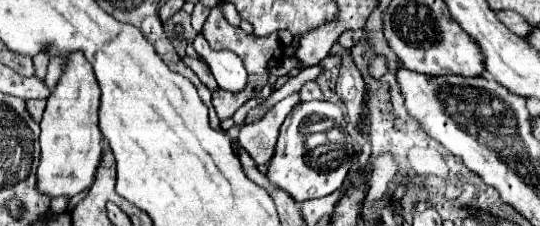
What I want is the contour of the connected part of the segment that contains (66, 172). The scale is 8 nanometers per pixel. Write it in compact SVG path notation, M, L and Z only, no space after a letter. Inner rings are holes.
M70 54L64 64L56 90L48 96L48 106L42 116L40 128L40 166L38 166L38 190L50 198L68 196L74 198L86 190L96 174L102 156L102 132L98 126L100 88L88 66L84 54Z

